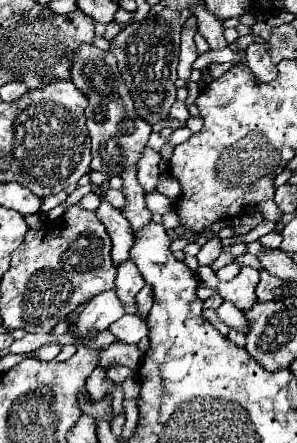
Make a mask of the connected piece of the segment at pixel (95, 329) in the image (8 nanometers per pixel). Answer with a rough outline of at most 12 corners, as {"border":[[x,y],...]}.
{"border":[[110,289],[76,319],[78,337],[100,333],[124,315]]}

